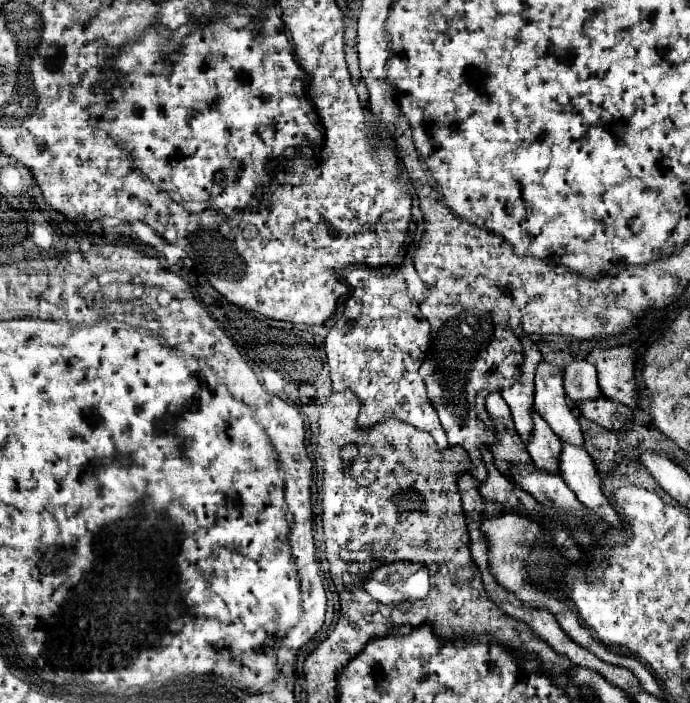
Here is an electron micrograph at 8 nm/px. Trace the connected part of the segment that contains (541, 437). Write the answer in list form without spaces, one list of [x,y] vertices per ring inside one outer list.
[[[534,412],[534,430],[532,430],[532,436],[526,448],[538,468],[542,468],[544,472],[560,474],[558,468],[560,468],[562,442],[536,412]]]

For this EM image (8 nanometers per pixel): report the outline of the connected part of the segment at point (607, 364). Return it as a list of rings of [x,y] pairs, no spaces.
[[[630,346],[592,350],[586,360],[596,366],[598,382],[606,398],[626,404],[628,408],[636,408],[638,402],[638,392],[636,392],[638,386],[634,378],[636,354]]]

